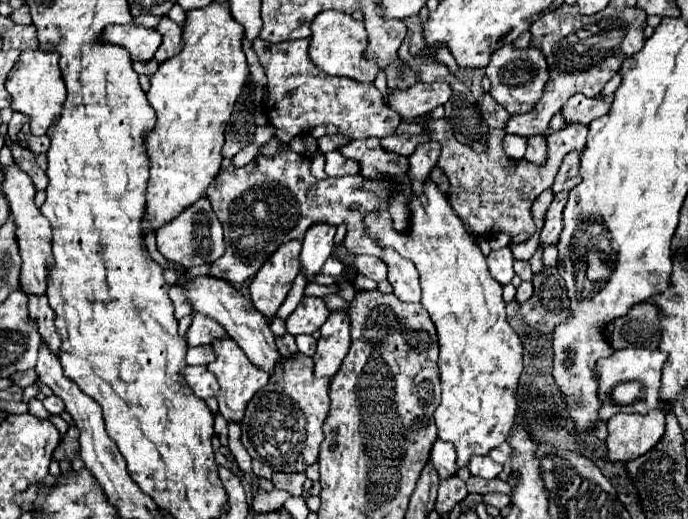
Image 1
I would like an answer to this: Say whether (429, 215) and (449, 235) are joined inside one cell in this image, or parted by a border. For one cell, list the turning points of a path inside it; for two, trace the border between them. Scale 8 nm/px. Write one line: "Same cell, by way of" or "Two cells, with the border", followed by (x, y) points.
Same cell, by way of (441, 227)

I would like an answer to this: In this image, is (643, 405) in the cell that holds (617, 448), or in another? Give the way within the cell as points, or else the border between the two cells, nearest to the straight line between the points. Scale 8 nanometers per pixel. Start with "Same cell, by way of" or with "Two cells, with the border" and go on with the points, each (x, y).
Two cells, with the border (607, 422), (620, 412), (644, 415), (660, 406)

